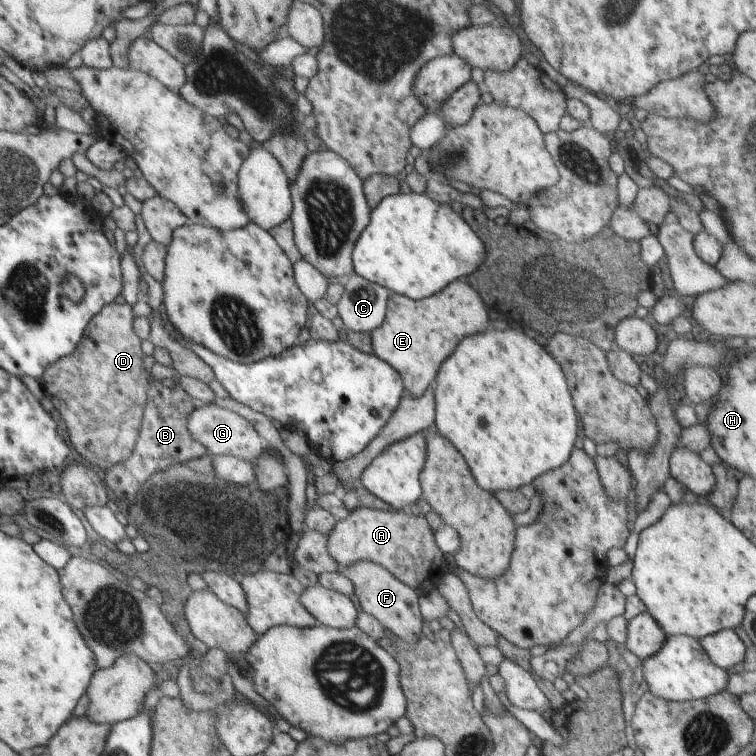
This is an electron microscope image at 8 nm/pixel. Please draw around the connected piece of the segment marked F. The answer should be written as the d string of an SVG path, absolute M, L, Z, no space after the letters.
M356 562L355 565L339 570L352 580L354 593L362 610L376 618L384 629L389 630L408 644L416 644L422 638L422 624L424 622L417 591L400 582L386 568L375 562Z

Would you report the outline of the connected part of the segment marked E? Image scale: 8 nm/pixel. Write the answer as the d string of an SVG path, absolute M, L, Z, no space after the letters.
M456 280L442 292L424 300L391 293L384 322L367 335L367 344L372 346L372 354L376 358L387 362L400 374L406 395L420 398L433 385L440 366L456 350L460 340L482 334L490 328L489 311L480 294L464 280Z

